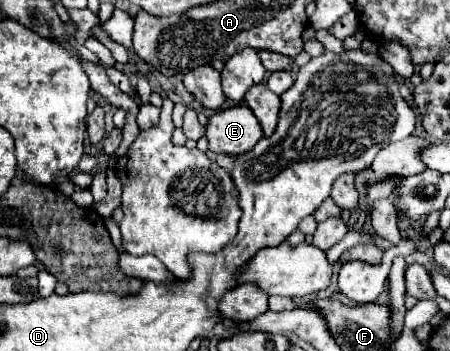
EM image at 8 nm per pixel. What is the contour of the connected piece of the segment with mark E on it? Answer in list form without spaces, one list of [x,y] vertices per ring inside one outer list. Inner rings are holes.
[[[239,104],[215,112],[209,118],[205,136],[209,140],[209,150],[237,156],[251,150],[259,138],[263,138],[263,128],[255,114],[245,104]]]

